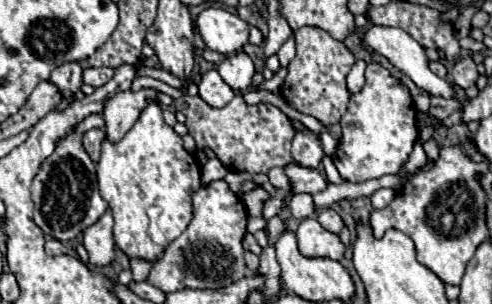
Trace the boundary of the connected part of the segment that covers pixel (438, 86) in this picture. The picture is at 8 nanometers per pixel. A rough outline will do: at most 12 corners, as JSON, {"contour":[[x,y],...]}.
{"contour":[[373,26],[365,44],[427,94],[455,98],[429,68],[423,46],[401,28]]}

